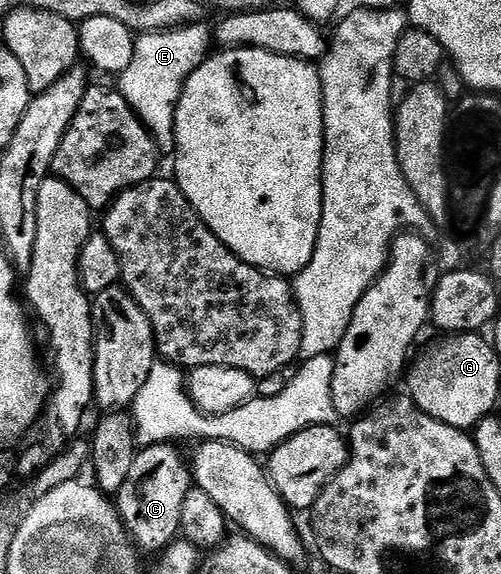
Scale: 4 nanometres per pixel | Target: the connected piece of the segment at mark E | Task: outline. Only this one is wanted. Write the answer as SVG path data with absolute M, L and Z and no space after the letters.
M206 22L190 23L188 27L174 27L168 31L148 31L140 34L135 41L133 61L117 76L117 89L125 97L127 104L135 110L135 116L146 125L160 152L175 150L175 106L183 92L183 84L206 61L213 51L213 31Z

